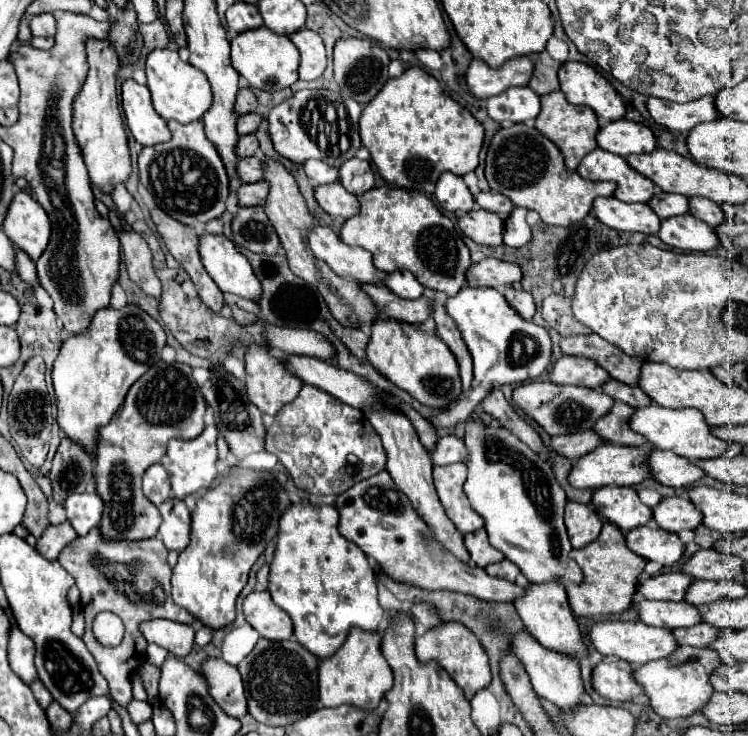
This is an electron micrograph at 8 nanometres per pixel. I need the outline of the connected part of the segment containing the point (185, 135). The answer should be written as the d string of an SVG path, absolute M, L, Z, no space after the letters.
M167 121L171 139L153 147L143 147L137 157L139 177L143 187L155 197L155 203L173 219L197 227L209 219L217 219L225 211L229 197L229 181L225 165L211 141L205 135L201 121L179 125L179 121Z

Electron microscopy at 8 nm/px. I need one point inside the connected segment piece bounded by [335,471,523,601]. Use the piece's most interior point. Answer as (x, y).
(381, 521)

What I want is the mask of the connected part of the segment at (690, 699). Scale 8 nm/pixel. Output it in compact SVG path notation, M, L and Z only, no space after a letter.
M679 647L675 653L671 653L671 657L663 657L663 661L651 661L637 667L633 671L633 677L641 685L643 695L649 699L649 707L663 719L675 719L689 717L707 703L713 693L709 677L719 665L719 655L711 649Z

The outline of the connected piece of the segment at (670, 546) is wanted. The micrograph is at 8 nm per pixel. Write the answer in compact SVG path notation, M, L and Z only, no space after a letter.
M643 525L631 529L625 535L625 541L633 553L639 553L641 557L657 561L661 565L677 563L685 551L685 545L675 533L669 533L655 525Z

